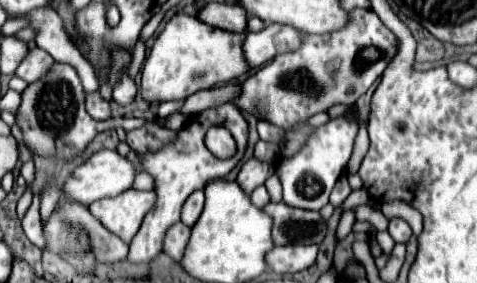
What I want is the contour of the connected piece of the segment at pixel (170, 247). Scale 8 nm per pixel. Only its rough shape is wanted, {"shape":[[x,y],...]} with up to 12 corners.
{"shape":[[177,222],[165,234],[165,254],[181,260],[191,228]]}

